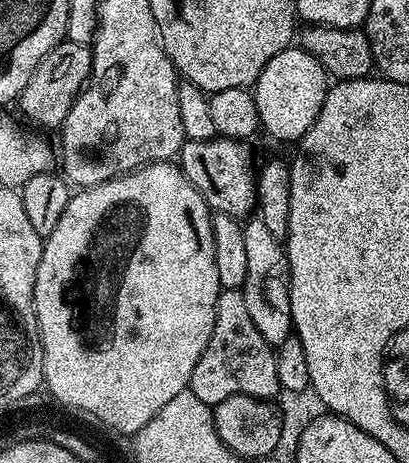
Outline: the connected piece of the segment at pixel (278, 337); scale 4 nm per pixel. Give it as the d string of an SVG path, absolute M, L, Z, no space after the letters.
M251 216L242 223L245 236L245 284L242 292L245 296L245 308L257 332L265 336L272 348L278 348L282 342L292 335L291 324L291 273L287 263L287 252L284 243L265 224L261 224L258 216Z

